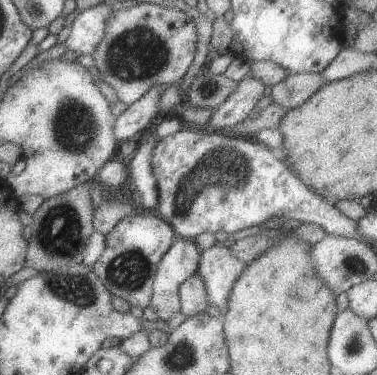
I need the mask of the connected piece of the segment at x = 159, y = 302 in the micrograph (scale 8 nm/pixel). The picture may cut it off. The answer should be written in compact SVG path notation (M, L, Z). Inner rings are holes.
M181 238L180 241L174 241L161 257L149 301L157 319L166 322L180 312L179 286L196 273L200 252L201 249L192 240Z

